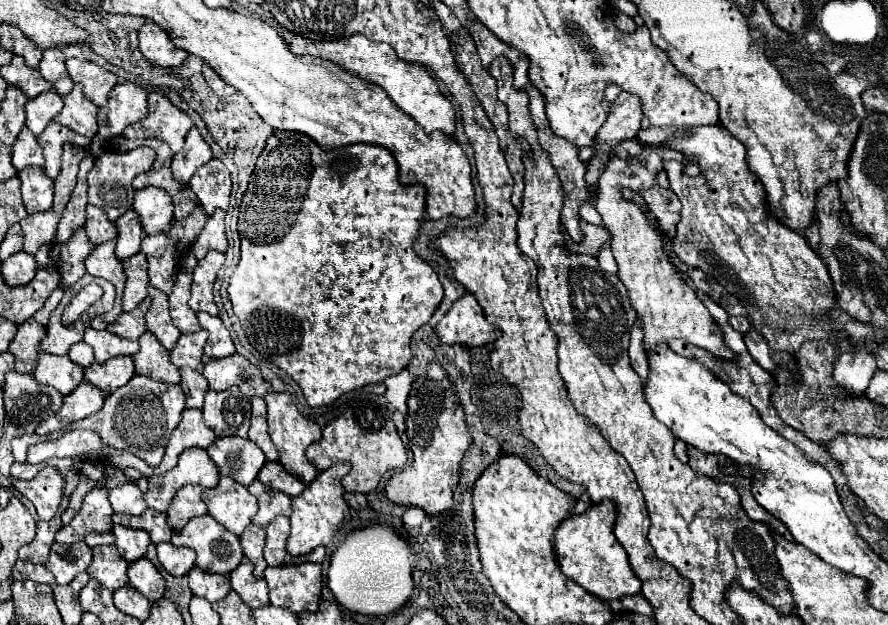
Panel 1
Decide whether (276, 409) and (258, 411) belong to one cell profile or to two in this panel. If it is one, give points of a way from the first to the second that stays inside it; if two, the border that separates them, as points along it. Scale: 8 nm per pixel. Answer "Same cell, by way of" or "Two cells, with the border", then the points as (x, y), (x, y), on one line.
Two cells, with the border (264, 397), (267, 407), (266, 419), (268, 422), (269, 436), (271, 437), (271, 440), (273, 441), (275, 448), (277, 449), (279, 455), (278, 461)

